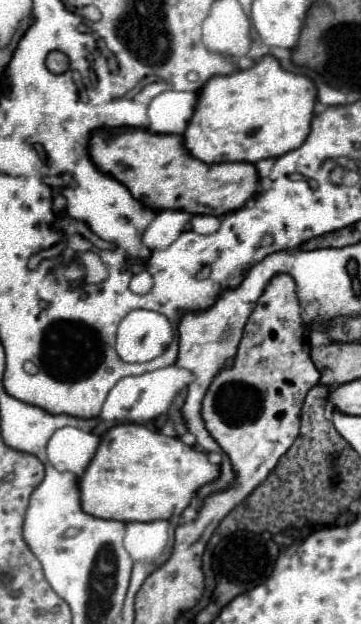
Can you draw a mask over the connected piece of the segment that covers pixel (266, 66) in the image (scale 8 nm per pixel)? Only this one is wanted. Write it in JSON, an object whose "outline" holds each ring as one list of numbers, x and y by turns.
{"outline":[[263,56,253,64,253,68,239,70,229,76,213,76,211,80,205,82,205,86,199,90,193,118,189,120,183,132,183,146,193,158,205,164,217,164,217,162,255,164,263,158,283,156,299,148,307,138,309,124,313,118,315,98,317,98,315,86,307,76,297,76,293,72,287,72,279,66,279,62,273,56]]}

